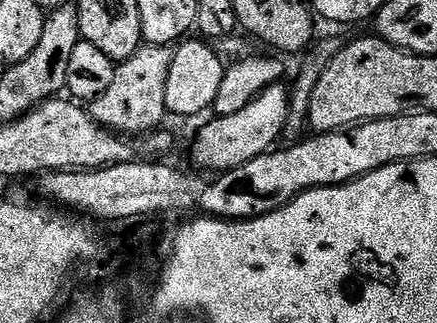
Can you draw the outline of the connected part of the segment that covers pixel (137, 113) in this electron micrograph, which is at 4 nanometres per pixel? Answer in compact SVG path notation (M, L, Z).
M142 44L141 48L135 51L135 55L116 66L111 87L107 87L107 91L103 91L103 95L99 95L94 101L88 102L89 116L118 135L149 135L160 130L161 120L167 117L165 84L172 62L173 49L170 46Z

